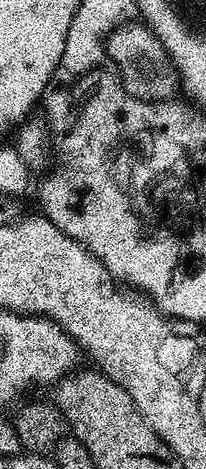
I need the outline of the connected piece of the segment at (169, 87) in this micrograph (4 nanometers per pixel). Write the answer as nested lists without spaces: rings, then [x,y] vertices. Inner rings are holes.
[[[133,19],[127,25],[120,25],[106,38],[108,60],[112,62],[125,89],[133,97],[141,97],[153,103],[168,103],[178,93],[178,78],[168,52],[162,47],[158,35],[139,20]]]

